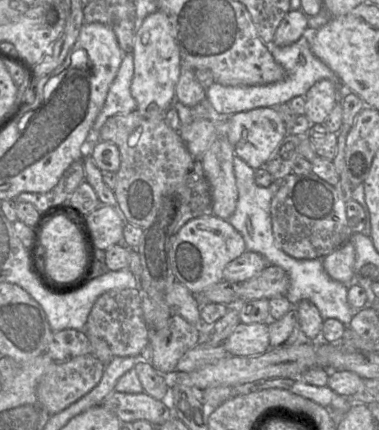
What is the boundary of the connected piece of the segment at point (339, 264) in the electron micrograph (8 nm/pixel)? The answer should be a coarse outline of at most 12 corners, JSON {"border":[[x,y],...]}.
{"border":[[347,241],[322,259],[326,273],[344,284],[356,280],[356,251]]}

